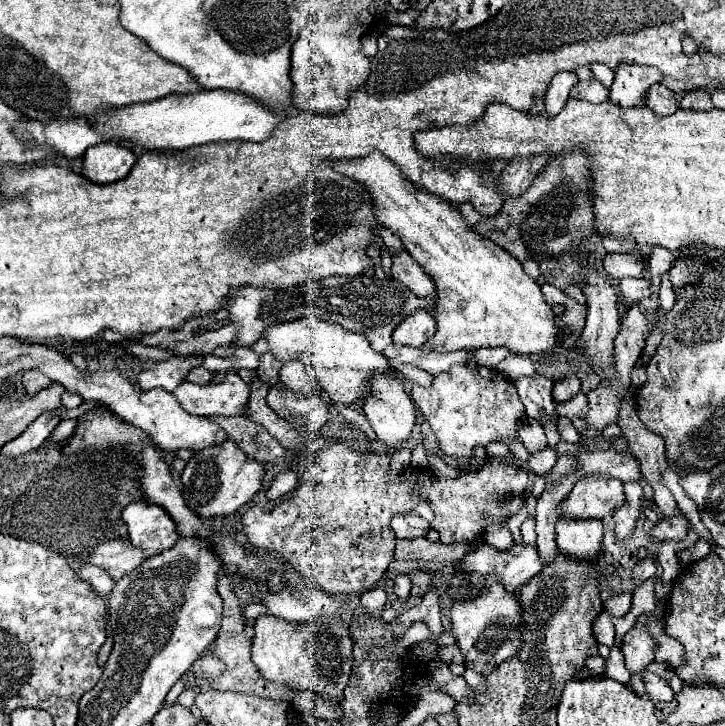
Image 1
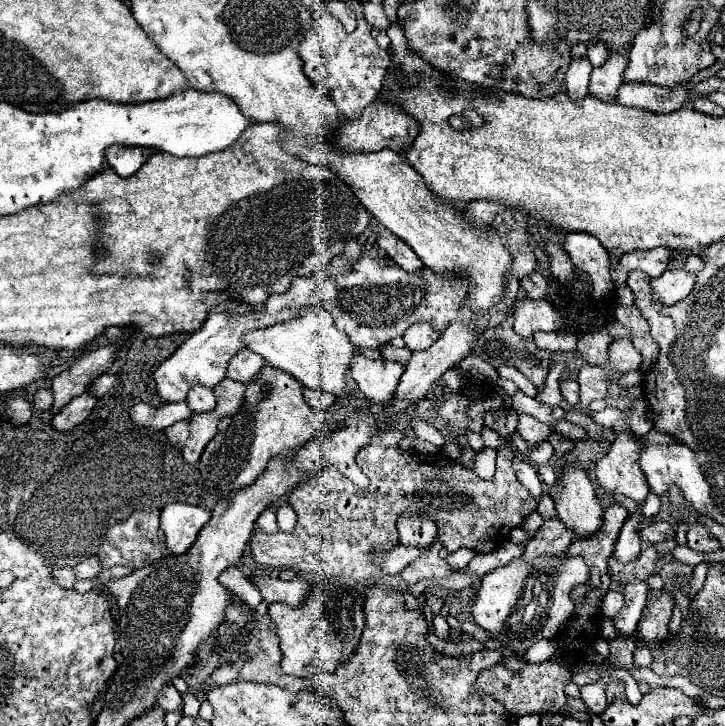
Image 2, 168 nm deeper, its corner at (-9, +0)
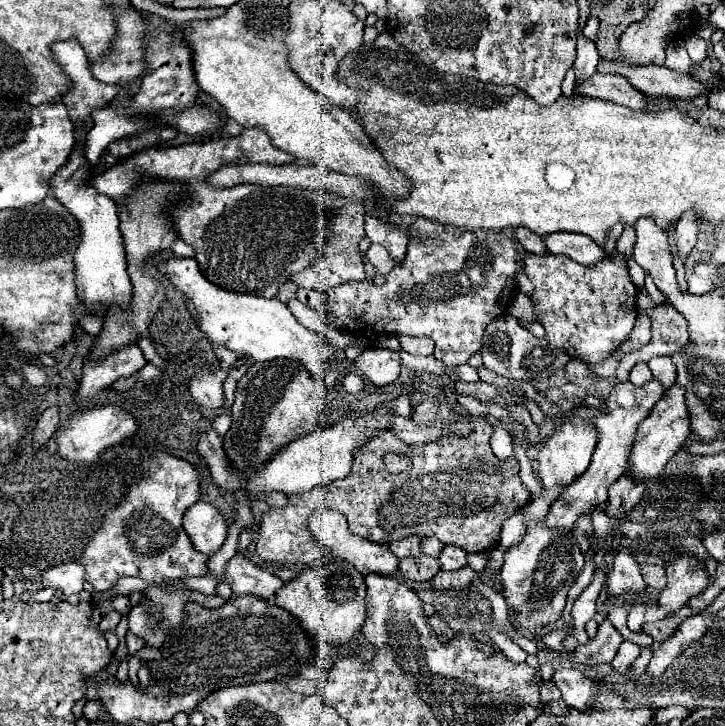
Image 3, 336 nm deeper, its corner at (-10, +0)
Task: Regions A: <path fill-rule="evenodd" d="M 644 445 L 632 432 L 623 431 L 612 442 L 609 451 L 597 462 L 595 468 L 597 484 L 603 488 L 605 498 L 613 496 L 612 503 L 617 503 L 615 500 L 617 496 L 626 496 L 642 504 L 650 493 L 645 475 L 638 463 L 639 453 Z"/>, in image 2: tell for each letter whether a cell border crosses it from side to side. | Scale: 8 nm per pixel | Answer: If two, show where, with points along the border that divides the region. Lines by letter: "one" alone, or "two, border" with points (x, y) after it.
A: one

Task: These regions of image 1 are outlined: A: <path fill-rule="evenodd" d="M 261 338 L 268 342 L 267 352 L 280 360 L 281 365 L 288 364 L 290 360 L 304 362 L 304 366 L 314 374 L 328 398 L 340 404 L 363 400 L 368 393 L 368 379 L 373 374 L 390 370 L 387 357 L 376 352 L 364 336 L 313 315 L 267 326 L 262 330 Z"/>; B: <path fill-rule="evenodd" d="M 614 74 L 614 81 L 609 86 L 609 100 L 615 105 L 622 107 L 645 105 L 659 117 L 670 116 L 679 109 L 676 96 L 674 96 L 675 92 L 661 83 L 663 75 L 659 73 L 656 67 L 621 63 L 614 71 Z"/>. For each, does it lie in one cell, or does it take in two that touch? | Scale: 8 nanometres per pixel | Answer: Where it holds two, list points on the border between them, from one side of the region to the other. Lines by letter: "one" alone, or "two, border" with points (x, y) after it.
A: one
B: two, border (660, 83), (654, 83), (643, 95), (645, 104)

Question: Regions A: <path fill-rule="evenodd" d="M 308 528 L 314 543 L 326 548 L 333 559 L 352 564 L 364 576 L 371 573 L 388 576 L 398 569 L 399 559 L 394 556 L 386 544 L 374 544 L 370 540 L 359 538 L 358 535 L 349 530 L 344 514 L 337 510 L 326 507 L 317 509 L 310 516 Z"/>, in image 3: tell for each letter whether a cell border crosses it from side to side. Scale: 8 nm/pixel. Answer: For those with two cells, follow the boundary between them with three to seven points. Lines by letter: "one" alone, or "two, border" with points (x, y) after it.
A: one

